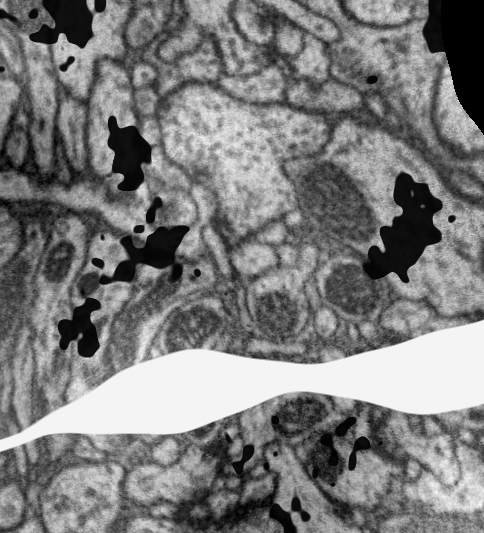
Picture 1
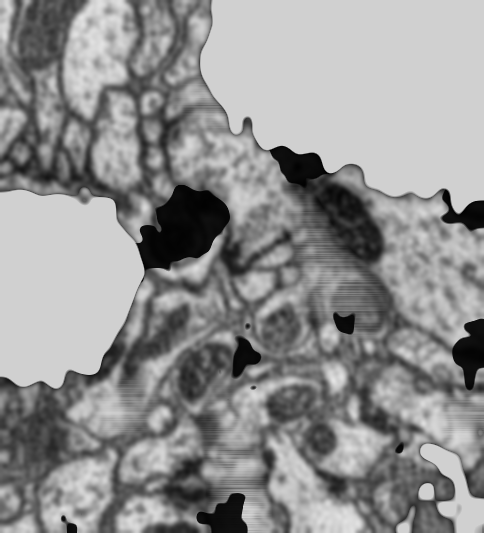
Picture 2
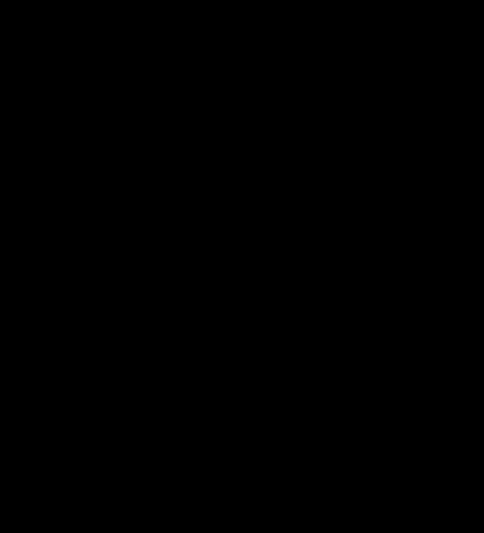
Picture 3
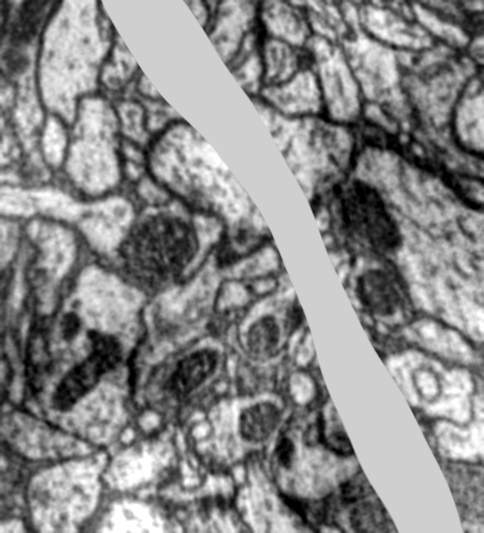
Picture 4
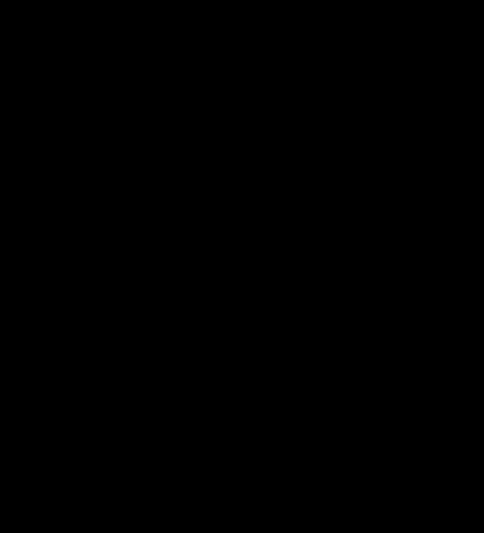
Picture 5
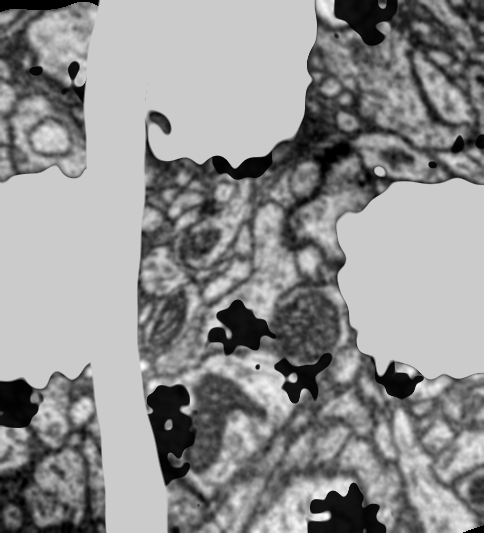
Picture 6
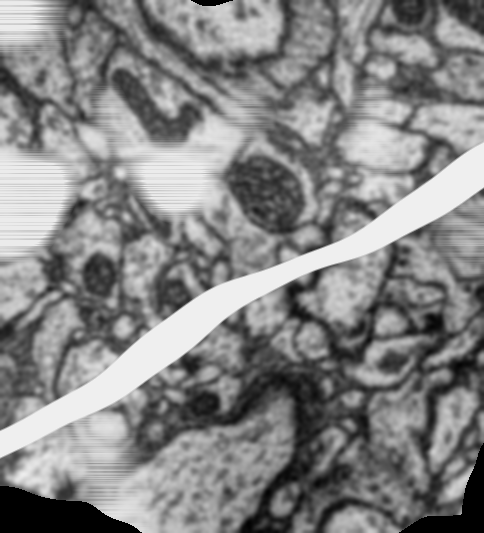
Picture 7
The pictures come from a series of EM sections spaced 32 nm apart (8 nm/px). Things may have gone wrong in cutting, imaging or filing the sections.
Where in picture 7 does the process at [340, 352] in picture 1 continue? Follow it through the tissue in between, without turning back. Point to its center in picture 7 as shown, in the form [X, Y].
[124, 327]

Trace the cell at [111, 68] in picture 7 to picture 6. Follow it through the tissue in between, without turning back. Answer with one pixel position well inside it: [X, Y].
[201, 425]

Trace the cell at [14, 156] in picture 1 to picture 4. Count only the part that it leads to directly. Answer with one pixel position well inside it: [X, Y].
[1, 157]

